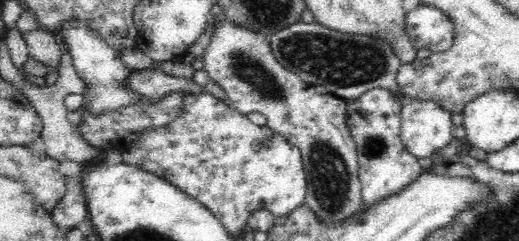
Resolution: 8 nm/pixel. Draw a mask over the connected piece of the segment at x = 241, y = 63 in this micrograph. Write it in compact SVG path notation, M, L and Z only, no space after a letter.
M219 18L219 21L215 25L213 29L213 36L211 38L211 42L204 49L204 52L201 54L201 58L203 58L203 70L208 73L210 77L210 81L217 82L223 90L225 90L225 94L227 94L227 98L229 98L229 102L231 102L231 106L235 108L239 113L261 113L264 115L267 120L267 127L270 127L275 133L286 137L291 145L298 147L300 149L302 160L304 163L304 167L306 170L306 178L307 178L307 193L305 197L304 204L317 216L319 221L324 221L325 223L334 223L337 225L339 221L345 221L347 217L353 216L353 213L356 213L360 209L361 203L361 179L359 178L359 161L358 161L358 151L356 148L355 140L351 137L349 130L346 126L346 113L348 109L346 108L347 100L344 98L340 98L334 95L329 94L319 94L315 92L315 88L311 83L307 83L303 81L299 75L293 73L289 70L285 69L284 65L281 65L277 58L274 56L272 52L270 41L267 37L263 36L261 33L254 33L249 29L245 29L243 27L239 27L233 22L225 19Z

